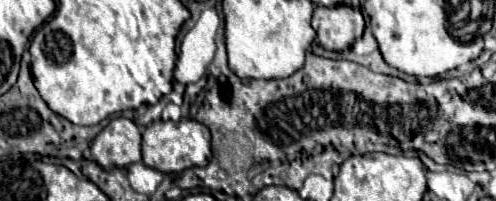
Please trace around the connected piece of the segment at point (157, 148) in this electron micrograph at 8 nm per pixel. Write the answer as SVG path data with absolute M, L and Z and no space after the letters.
M182 118L180 122L172 120L158 120L146 126L142 132L142 162L150 168L156 168L160 172L182 172L192 166L206 166L212 160L210 152L210 132L204 124Z

